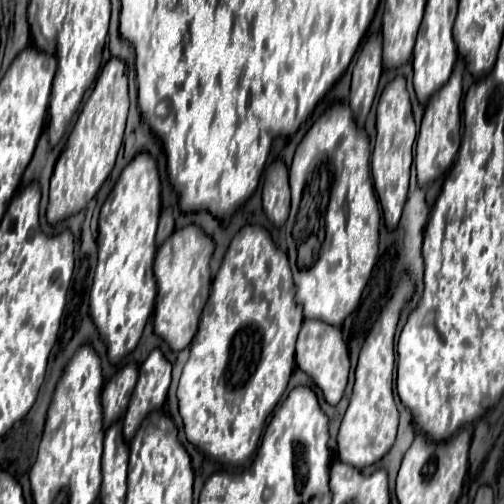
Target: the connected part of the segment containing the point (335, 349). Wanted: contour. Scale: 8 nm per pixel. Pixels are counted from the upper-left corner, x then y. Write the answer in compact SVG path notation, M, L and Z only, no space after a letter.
M306 319L302 323L302 331L300 331L298 343L296 343L296 363L322 389L324 399L330 405L340 403L344 389L346 389L346 383L348 383L350 359L348 359L346 343L342 339L342 331L338 327L330 327L328 323Z

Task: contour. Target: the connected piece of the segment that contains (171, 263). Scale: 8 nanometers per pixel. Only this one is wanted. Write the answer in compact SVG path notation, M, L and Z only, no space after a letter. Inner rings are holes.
M188 225L184 229L174 231L174 235L170 239L166 239L166 243L156 253L154 275L156 275L156 283L158 283L158 295L156 295L156 311L154 311L154 333L158 337L162 337L170 345L172 351L186 349L198 331L200 311L196 307L198 305L204 307L206 291L210 285L208 261L210 261L212 253L204 251L210 245L214 251L214 243L210 237L204 235L204 231L196 225ZM204 257L206 257L206 263L204 263ZM198 261L200 261L200 279L198 279L198 273L194 271L194 265ZM200 281L202 281L202 285L200 285Z

